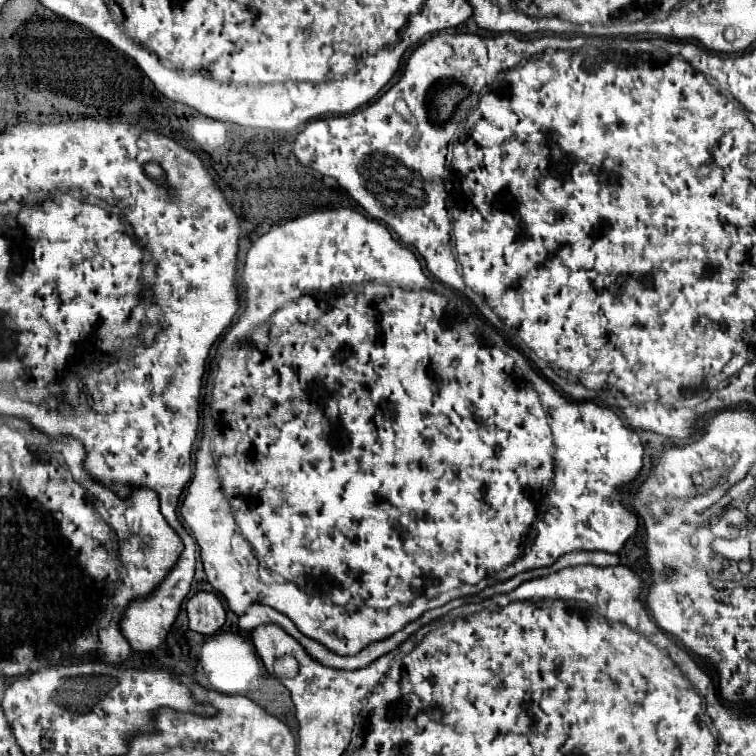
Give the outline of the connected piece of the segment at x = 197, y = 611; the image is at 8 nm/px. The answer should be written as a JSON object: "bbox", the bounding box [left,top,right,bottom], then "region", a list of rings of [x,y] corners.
{"bbox":[187,593,225,635],"region":[[[195,593],[187,601],[189,629],[201,635],[215,635],[225,623],[225,609],[215,593]]]}

